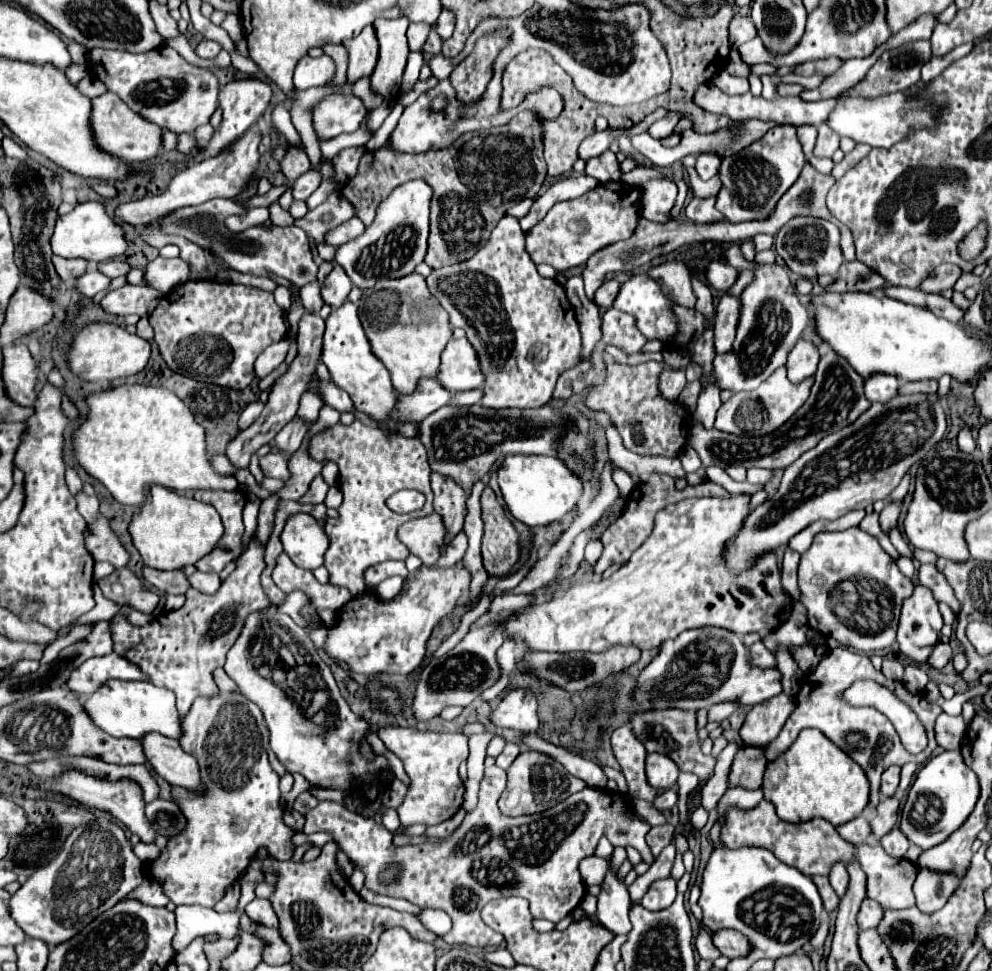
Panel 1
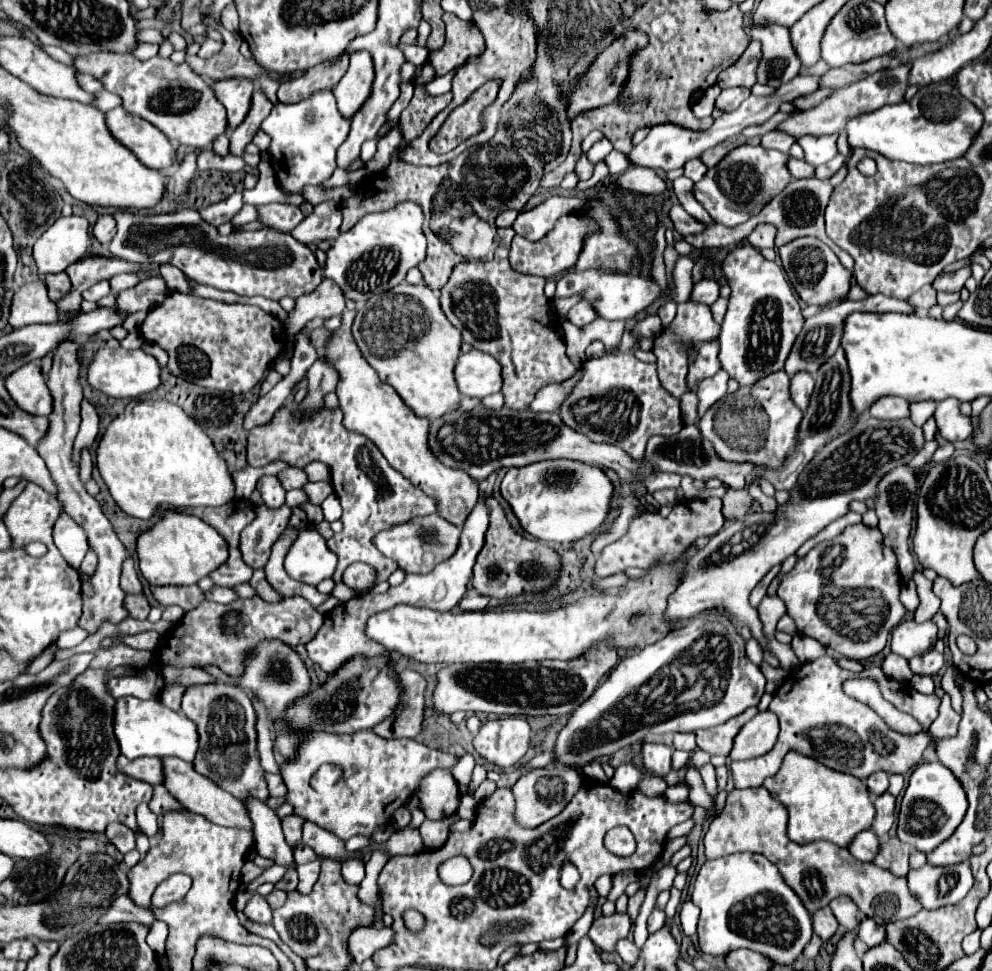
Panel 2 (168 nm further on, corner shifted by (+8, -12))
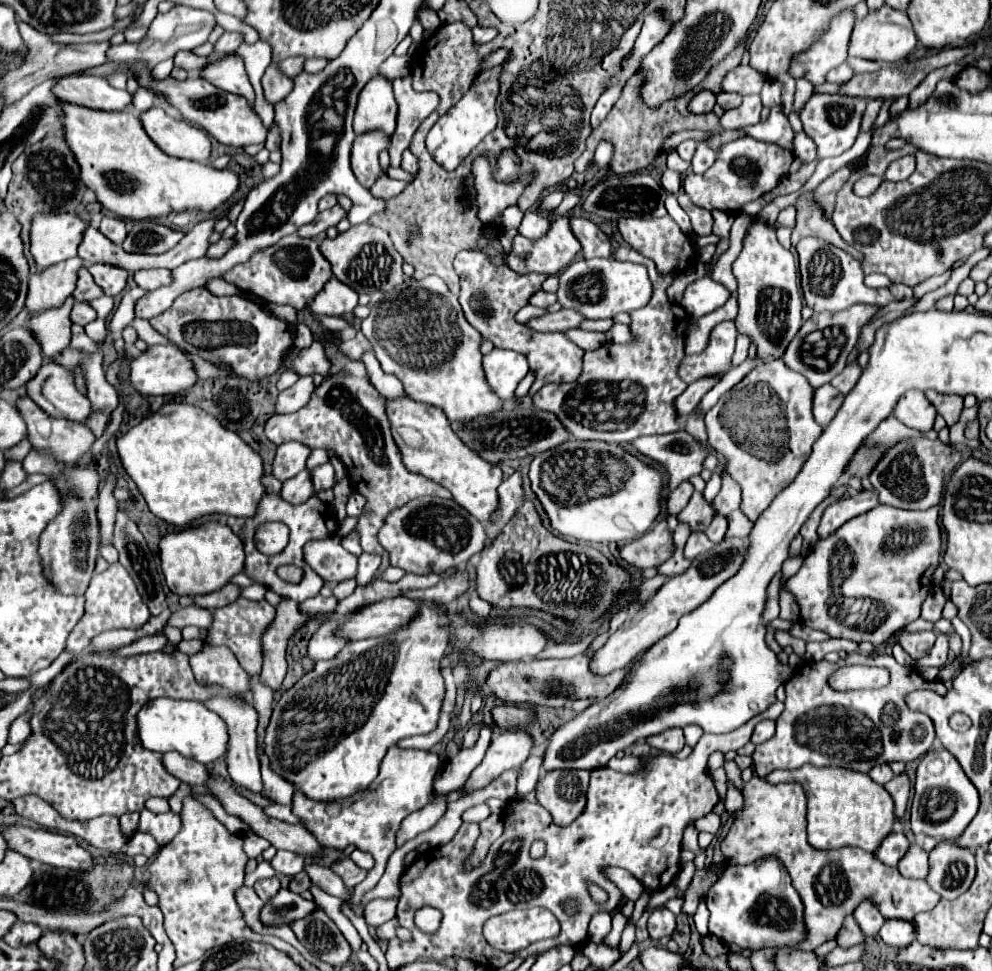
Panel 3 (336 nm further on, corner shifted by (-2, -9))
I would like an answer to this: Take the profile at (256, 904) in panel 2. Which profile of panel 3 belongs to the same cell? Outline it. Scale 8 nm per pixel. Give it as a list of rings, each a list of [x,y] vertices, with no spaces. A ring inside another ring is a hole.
[[[272,877],[272,879],[262,879],[254,885],[256,889],[256,895],[262,899],[262,901],[268,901],[268,897],[274,897],[276,891],[280,889],[280,881],[278,877]]]

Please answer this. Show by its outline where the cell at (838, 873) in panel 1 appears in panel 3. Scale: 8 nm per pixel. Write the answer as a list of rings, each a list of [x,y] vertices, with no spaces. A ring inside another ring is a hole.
[[[862,901],[856,909],[854,909],[854,919],[860,925],[862,933],[866,937],[874,937],[878,933],[878,929],[884,923],[884,917],[880,915],[880,911],[876,909],[876,905],[872,905],[872,901]]]

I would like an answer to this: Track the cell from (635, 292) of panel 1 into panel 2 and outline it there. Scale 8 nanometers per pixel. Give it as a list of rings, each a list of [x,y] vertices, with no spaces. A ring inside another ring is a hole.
[[[568,270],[558,278],[556,298],[570,298],[582,292],[582,300],[588,300],[598,316],[612,318],[630,318],[650,306],[660,294],[660,286],[644,276],[622,274],[622,272],[606,272],[606,270]]]

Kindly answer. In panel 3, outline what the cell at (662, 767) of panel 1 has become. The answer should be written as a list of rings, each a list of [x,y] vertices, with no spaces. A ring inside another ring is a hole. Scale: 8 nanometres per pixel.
[[[668,729],[664,733],[658,733],[658,735],[648,737],[646,743],[650,747],[662,751],[662,753],[676,755],[684,747],[684,733],[682,733],[682,729]]]

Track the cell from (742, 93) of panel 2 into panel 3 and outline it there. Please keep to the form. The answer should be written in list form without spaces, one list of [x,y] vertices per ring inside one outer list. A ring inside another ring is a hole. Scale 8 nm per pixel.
[[[718,93],[716,95],[716,103],[722,107],[722,109],[732,109],[732,107],[738,107],[742,103],[742,95],[740,93]]]

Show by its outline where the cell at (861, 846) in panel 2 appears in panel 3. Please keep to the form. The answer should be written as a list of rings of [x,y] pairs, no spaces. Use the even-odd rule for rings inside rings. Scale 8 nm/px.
[[[888,833],[888,837],[880,843],[880,849],[874,853],[878,861],[882,861],[884,865],[890,865],[890,867],[896,867],[896,863],[900,861],[900,857],[908,851],[908,839],[904,833]]]

